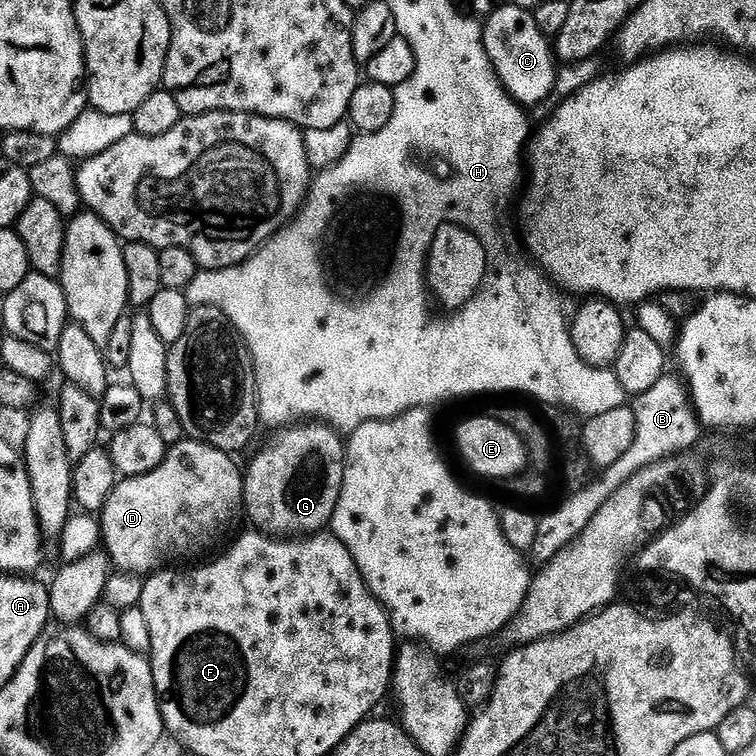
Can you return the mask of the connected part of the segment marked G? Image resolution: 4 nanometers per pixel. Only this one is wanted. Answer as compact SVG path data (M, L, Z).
M297 422L273 436L243 473L242 508L252 519L251 527L277 538L303 538L325 531L342 494L345 437L323 422Z

